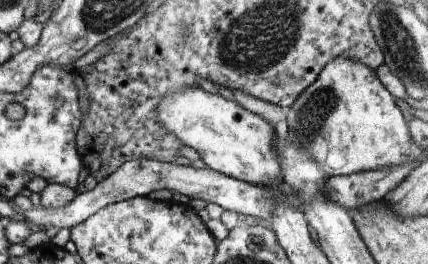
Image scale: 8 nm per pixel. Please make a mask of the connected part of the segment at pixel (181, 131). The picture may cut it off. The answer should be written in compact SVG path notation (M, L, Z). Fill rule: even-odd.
M199 86L168 93L160 104L161 122L187 146L200 154L210 169L250 182L254 185L275 185L283 182L280 154L275 149L273 125L220 94L205 92Z

